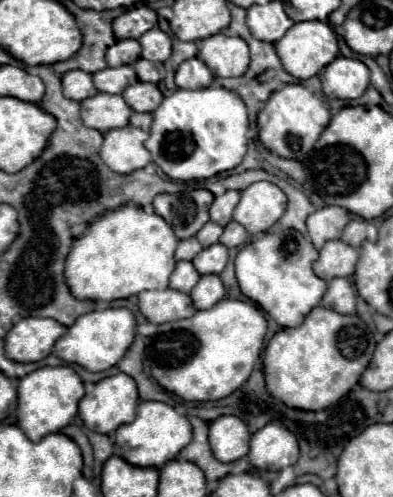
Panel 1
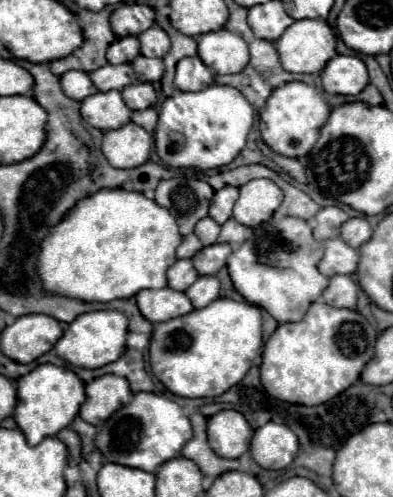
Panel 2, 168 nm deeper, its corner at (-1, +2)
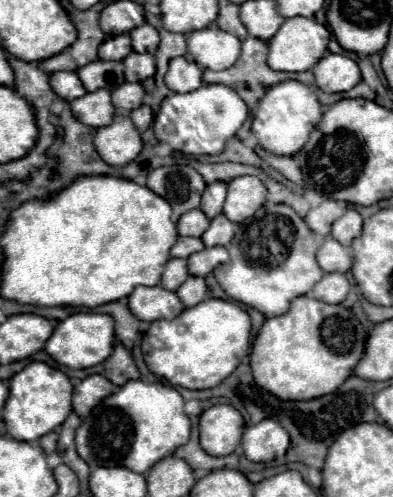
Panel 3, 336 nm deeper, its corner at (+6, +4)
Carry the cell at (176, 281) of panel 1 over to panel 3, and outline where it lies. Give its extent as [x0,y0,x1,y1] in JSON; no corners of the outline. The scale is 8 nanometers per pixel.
[160,258,188,290]

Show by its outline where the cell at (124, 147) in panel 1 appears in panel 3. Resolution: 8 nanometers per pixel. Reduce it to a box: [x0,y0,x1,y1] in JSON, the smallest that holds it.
[94,114,142,166]

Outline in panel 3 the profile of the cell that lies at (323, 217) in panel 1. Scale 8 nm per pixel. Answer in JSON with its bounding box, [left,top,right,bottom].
[304,200,346,236]

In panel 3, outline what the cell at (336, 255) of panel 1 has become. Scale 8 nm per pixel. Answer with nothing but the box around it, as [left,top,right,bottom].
[316,236,352,272]

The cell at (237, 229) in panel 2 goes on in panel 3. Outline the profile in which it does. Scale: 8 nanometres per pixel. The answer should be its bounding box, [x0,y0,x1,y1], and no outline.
[202,214,236,248]

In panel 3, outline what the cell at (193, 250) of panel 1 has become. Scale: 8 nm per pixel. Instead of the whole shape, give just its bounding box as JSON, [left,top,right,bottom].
[172,236,204,258]

